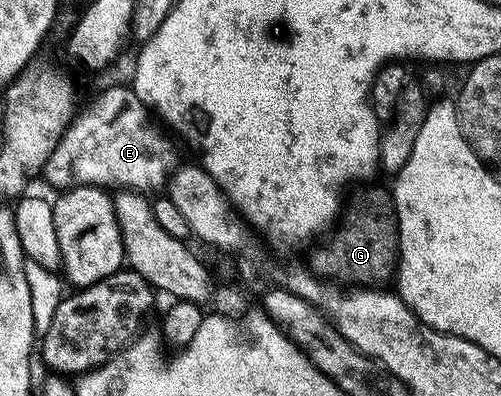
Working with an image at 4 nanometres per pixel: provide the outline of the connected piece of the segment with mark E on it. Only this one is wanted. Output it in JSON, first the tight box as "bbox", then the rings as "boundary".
{"bbox":[43,87,178,194],"boundary":[[[108,87],[112,88],[106,89],[93,102],[92,109],[80,121],[77,119],[58,146],[54,146],[54,154],[50,154],[43,170],[43,179],[48,179],[49,186],[55,190],[117,184],[117,189],[137,194],[149,194],[159,188],[161,191],[178,167],[177,141],[159,123],[152,124],[153,113],[131,87]]]}

